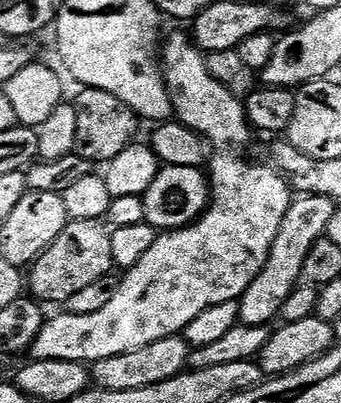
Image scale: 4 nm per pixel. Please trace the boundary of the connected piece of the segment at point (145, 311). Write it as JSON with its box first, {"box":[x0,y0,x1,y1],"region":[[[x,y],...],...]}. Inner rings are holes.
{"box":[30,33,294,364],"region":[[[187,33],[172,34],[163,39],[162,53],[159,55],[158,61],[164,72],[164,83],[168,89],[168,99],[172,105],[173,115],[184,126],[189,126],[195,134],[199,134],[205,143],[216,145],[216,155],[209,157],[206,162],[206,177],[210,187],[210,201],[207,210],[192,223],[191,226],[183,226],[180,230],[169,230],[161,233],[154,240],[150,250],[146,252],[138,264],[134,264],[134,268],[130,268],[123,275],[124,278],[117,286],[114,286],[110,300],[106,300],[104,308],[98,308],[98,312],[90,312],[90,316],[78,316],[77,314],[69,314],[61,312],[57,318],[49,317],[45,321],[43,328],[36,333],[36,338],[30,347],[31,357],[35,360],[74,360],[75,362],[83,362],[91,364],[98,360],[106,360],[106,356],[118,356],[122,352],[130,352],[134,348],[142,348],[142,344],[150,344],[154,340],[162,340],[171,334],[180,334],[186,328],[186,324],[190,324],[190,320],[194,320],[194,316],[198,316],[198,312],[206,312],[206,308],[214,308],[214,304],[226,304],[227,302],[236,302],[246,292],[246,288],[254,280],[254,276],[258,276],[258,272],[266,264],[270,248],[274,244],[274,236],[278,236],[278,228],[282,228],[282,216],[286,216],[286,212],[290,208],[294,194],[287,182],[281,175],[277,174],[271,166],[261,164],[259,161],[247,162],[246,159],[240,158],[240,150],[244,150],[248,146],[248,141],[254,137],[254,131],[248,125],[248,117],[244,114],[244,103],[239,97],[235,98],[229,87],[223,86],[218,80],[214,80],[214,76],[210,76],[210,72],[204,63],[205,55],[198,49],[196,43],[192,41]]]}

